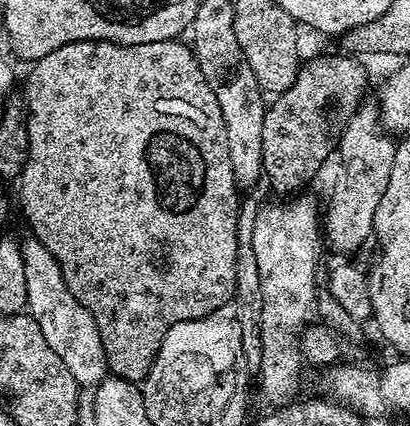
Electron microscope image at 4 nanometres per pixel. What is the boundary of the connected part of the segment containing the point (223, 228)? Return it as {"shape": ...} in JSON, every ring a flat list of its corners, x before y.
{"shape":[[179,39,153,41,141,45,121,45,109,41,73,41,69,45,61,45,61,49,53,49,53,53,49,53,45,57,34,60,30,67,31,72,27,75,27,84,23,87,23,103,27,106,27,111,25,110,25,158,22,171,17,176,19,203,23,206,23,215,31,225,30,234,39,239,41,245,45,245,45,249,56,259,57,265,60,266,61,273,64,275,68,292,92,314,93,321,96,322,99,330,101,345,104,346,104,353,107,355,106,366,109,368,110,374,117,375,120,379,128,379,130,383,136,385,142,384,157,357,165,333,169,333,169,329,181,321,200,319,208,312,215,311,216,308,226,304,232,298,235,290,235,266,237,265,237,245,239,244,237,225,239,224,241,199,235,196,237,184,233,177,233,165,229,165,229,141,225,141,225,117,221,117,221,105,217,105,217,97,213,93,209,81,205,81,205,73,201,73,201,65,197,65,194,50]]}

